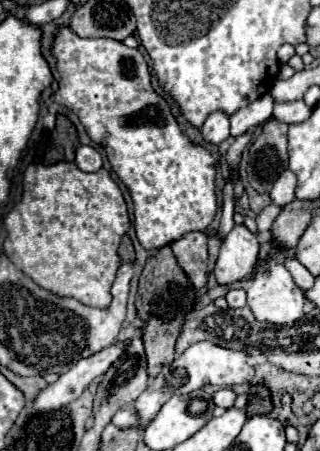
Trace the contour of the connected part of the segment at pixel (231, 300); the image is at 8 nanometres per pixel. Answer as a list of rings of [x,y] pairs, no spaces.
[[[230,290],[226,296],[230,308],[242,308],[246,304],[246,290]]]

